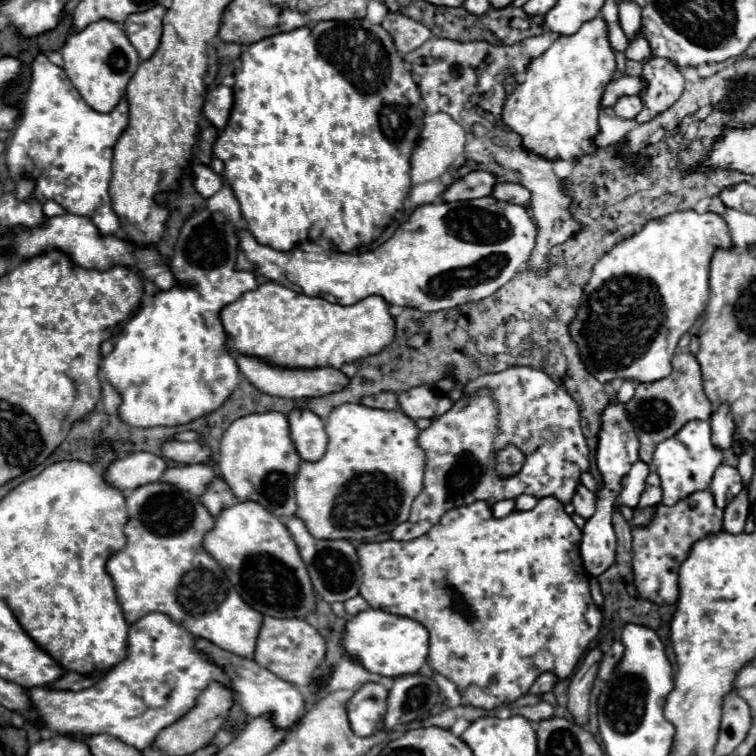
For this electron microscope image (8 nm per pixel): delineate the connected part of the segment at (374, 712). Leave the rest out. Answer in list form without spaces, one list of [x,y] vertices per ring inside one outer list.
[[[369,682],[361,686],[347,702],[351,728],[357,736],[371,736],[383,728],[387,690],[381,684]]]

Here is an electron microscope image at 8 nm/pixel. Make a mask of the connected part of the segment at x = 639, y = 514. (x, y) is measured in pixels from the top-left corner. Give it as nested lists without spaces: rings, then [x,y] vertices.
[[[635,508],[635,516],[633,522],[635,526],[647,526],[655,516],[655,508]]]

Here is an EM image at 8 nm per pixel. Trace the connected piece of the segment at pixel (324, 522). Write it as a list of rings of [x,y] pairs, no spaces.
[[[343,404],[329,414],[325,430],[329,442],[323,458],[315,462],[303,460],[295,474],[295,516],[305,522],[315,538],[323,540],[369,540],[379,534],[389,534],[409,518],[411,502],[423,488],[425,454],[417,446],[419,428],[401,410],[375,410],[363,404]]]

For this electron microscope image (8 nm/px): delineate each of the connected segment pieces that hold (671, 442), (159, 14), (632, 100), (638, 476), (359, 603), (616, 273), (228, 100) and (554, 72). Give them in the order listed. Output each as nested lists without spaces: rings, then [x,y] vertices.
[[[691,420],[687,422],[675,436],[661,442],[653,454],[653,468],[659,474],[661,488],[663,488],[663,500],[661,504],[671,506],[679,500],[691,496],[693,492],[707,490],[713,478],[715,468],[723,462],[723,452],[717,450],[711,442],[711,428],[709,422],[703,420]]]
[[[155,4],[147,12],[137,12],[137,14],[127,16],[127,20],[123,22],[123,30],[125,30],[129,42],[139,52],[141,60],[151,58],[159,46],[165,10],[167,8],[163,4]]]
[[[623,96],[623,98],[617,100],[617,104],[613,108],[615,108],[615,114],[619,118],[633,120],[641,112],[643,104],[641,104],[641,98],[639,96]]]
[[[637,460],[631,466],[631,470],[627,472],[627,476],[623,476],[623,488],[621,488],[621,494],[619,494],[619,504],[635,508],[641,494],[643,494],[647,476],[649,476],[649,466],[643,460]]]
[[[355,596],[355,598],[347,600],[343,606],[345,606],[345,612],[349,616],[355,616],[355,614],[359,614],[359,612],[363,612],[363,610],[369,608],[369,604],[363,600],[363,596]]]
[[[681,210],[659,220],[649,220],[641,232],[621,240],[597,260],[593,274],[583,288],[583,300],[577,316],[569,324],[569,334],[579,348],[585,368],[601,382],[617,378],[631,382],[655,382],[671,374],[671,358],[677,350],[679,338],[695,324],[707,304],[709,264],[717,248],[731,248],[733,240],[727,222],[719,214],[697,214],[695,210]]]
[[[219,84],[209,90],[205,104],[203,104],[203,116],[215,126],[215,128],[225,128],[227,126],[227,116],[233,106],[233,90]]]
[[[601,16],[585,22],[579,32],[557,38],[547,52],[531,60],[525,70],[525,80],[515,86],[503,106],[503,122],[521,136],[523,150],[543,156],[547,160],[575,160],[583,154],[583,142],[593,140],[599,134],[599,112],[603,88],[611,82],[615,72],[615,50],[607,38],[607,26]]]

